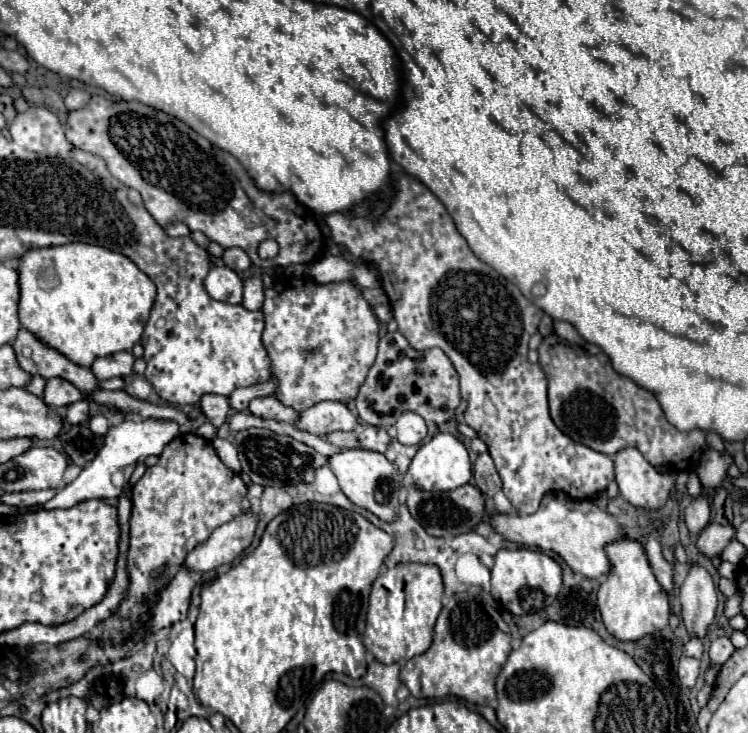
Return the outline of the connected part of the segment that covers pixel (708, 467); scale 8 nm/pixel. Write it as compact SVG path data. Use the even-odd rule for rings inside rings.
M708 448L702 454L700 464L696 468L696 474L698 474L702 486L706 490L714 490L716 486L720 486L722 480L726 478L726 470L728 470L730 462L732 462L732 458L728 454L718 454L712 448Z

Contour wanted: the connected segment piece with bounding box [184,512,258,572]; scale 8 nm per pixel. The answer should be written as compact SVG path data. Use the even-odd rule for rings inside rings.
M246 512L232 522L216 528L210 538L198 544L184 560L184 568L190 572L210 572L222 564L230 564L252 542L256 528L256 514Z

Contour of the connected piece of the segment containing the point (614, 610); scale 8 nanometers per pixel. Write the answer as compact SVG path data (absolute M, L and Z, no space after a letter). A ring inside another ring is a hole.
M622 538L618 542L608 544L606 554L612 562L612 570L604 578L598 590L598 608L606 630L616 640L624 640L624 642L634 642L652 632L664 630L668 626L668 616L670 616L668 594L654 578L642 542Z

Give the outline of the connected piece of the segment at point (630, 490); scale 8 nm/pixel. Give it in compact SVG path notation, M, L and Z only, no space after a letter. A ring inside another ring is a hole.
M624 448L614 458L620 496L640 510L656 512L664 508L670 490L676 486L676 474L660 474L644 460L636 448Z

